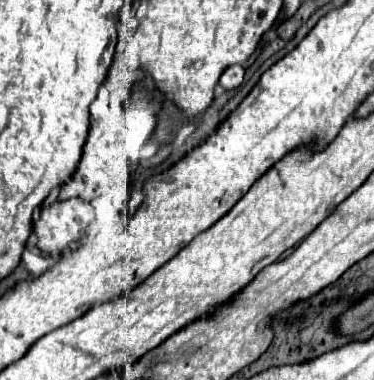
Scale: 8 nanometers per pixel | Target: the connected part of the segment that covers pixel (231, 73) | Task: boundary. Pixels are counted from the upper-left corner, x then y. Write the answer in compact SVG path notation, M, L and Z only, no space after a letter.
M232 65L232 67L226 67L224 73L220 75L220 85L224 89L234 89L242 83L242 77L244 77L244 67L242 65Z

